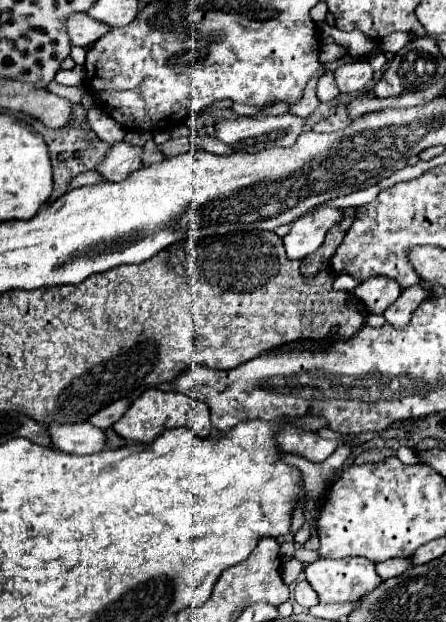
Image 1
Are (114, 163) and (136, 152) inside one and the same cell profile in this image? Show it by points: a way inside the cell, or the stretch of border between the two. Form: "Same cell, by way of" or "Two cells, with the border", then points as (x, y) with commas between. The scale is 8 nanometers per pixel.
Same cell, by way of (117, 161)

